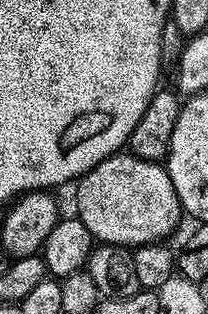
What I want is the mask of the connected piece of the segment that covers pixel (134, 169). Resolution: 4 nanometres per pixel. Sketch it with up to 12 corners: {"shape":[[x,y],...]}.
{"shape":[[115,152],[77,182],[108,245],[156,245],[184,218],[165,164]]}

